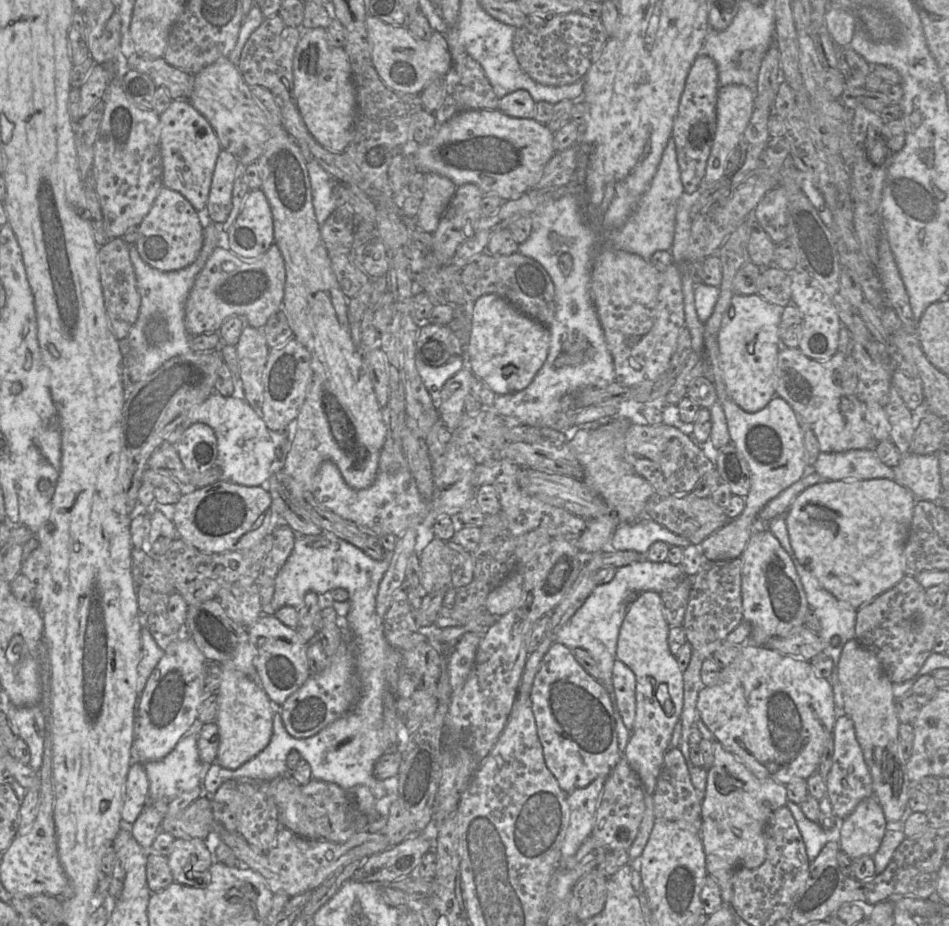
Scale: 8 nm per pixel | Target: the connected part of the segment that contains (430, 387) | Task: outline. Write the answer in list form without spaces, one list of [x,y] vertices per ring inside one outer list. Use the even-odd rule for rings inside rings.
[[[416,354],[415,364],[422,382],[431,396],[433,405],[438,411],[441,405],[441,390],[446,381],[461,370],[463,358],[461,356],[454,362],[447,362],[439,367],[431,367],[426,365]]]

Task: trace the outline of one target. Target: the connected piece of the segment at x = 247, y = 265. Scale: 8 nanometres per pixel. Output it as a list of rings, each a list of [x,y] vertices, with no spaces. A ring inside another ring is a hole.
[[[222,240],[220,245],[214,249],[205,266],[196,277],[193,287],[188,295],[185,307],[186,329],[190,336],[205,332],[218,332],[224,321],[233,315],[243,318],[245,323],[249,326],[263,329],[270,316],[282,307],[285,283],[285,262],[276,243],[273,243],[260,257],[248,259],[236,256]],[[226,261],[234,263],[235,269],[232,271],[224,271],[222,265]]]

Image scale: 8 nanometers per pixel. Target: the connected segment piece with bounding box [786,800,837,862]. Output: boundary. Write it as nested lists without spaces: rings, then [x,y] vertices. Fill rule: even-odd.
[[[787,800],[786,806],[797,823],[805,844],[808,860],[812,862],[830,840],[837,840],[837,830],[823,830],[819,823],[812,822],[805,817],[799,805],[789,800]]]

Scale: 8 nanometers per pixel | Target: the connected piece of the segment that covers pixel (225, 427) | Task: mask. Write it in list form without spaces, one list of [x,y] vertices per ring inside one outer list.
[[[214,391],[202,403],[194,406],[180,425],[187,429],[196,422],[209,425],[217,437],[217,465],[221,468],[221,479],[245,486],[260,486],[269,480],[280,463],[280,451],[275,447],[266,423],[261,414],[256,412],[244,398],[234,395],[223,396]]]

